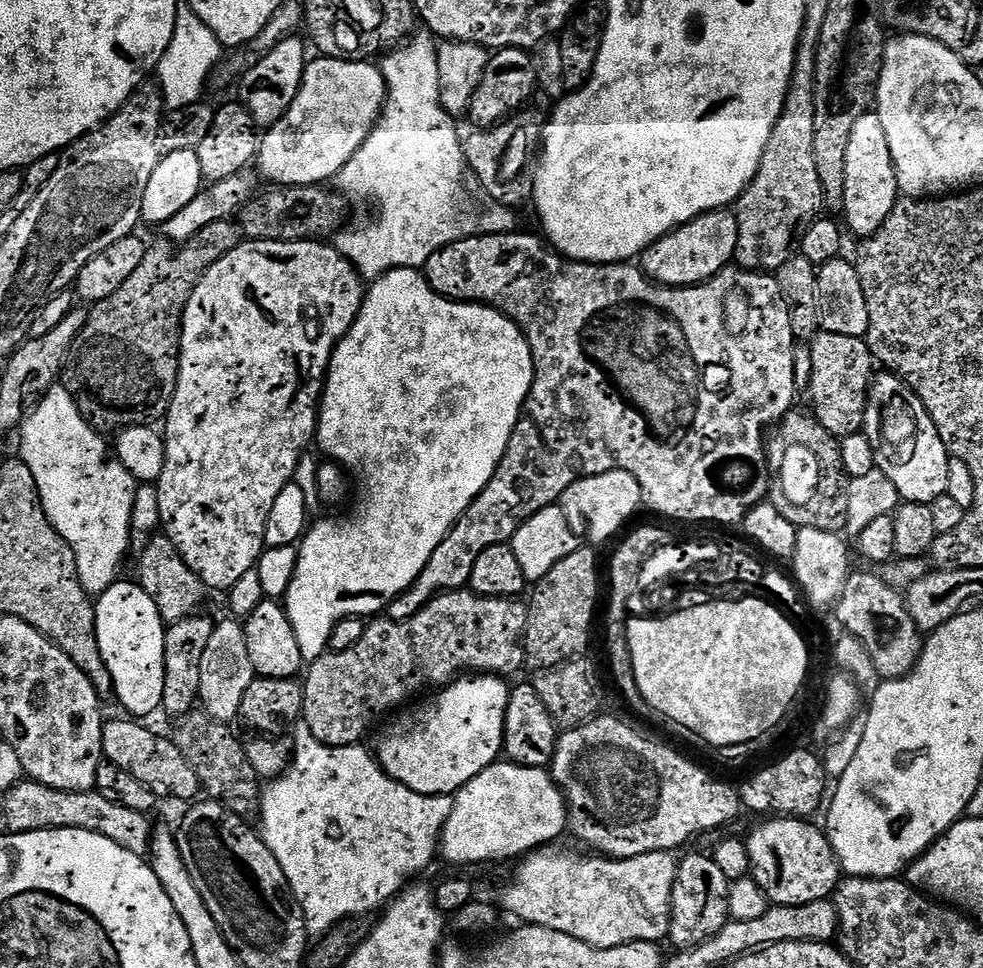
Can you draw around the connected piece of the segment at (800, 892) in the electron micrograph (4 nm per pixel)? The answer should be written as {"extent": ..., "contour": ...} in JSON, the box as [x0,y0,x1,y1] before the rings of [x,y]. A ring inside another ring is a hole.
{"extent":[752,817,840,906],"contour":[[[779,817],[769,821],[755,828],[754,842],[752,841],[752,879],[766,894],[769,903],[796,906],[829,899],[840,878],[840,864],[832,853],[825,831],[821,827],[818,829],[810,825],[812,823],[802,818]]]}

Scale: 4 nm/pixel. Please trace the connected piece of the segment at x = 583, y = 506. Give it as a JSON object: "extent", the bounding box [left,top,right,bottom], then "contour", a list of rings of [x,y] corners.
{"extent":[562,470,642,546],"contour":[[[619,470],[582,478],[564,491],[562,507],[566,522],[570,522],[570,530],[574,530],[578,537],[586,537],[586,540],[588,535],[589,545],[601,546],[600,544],[606,543],[611,536],[619,537],[620,527],[642,508],[640,487],[633,476]]]}

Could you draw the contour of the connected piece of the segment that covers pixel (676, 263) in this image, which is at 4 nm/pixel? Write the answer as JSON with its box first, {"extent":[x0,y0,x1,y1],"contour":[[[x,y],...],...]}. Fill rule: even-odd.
{"extent":[638,211,738,288],"contour":[[[735,211],[707,212],[658,238],[658,242],[642,253],[638,264],[643,268],[644,275],[658,284],[671,288],[690,288],[694,284],[705,284],[723,268],[729,267],[733,263],[737,246],[738,222]]]}

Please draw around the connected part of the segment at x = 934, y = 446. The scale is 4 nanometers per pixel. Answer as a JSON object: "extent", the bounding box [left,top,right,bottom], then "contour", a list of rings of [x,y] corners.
{"extent":[864,374,950,504],"contour":[[[891,374],[877,375],[873,379],[872,387],[868,389],[868,405],[864,411],[865,438],[874,446],[874,458],[877,469],[886,474],[900,495],[901,501],[909,504],[931,504],[942,497],[948,490],[950,466],[948,451],[922,402],[904,381]]]}

